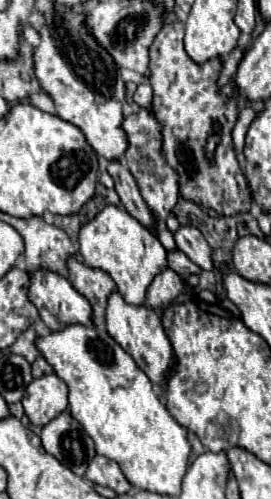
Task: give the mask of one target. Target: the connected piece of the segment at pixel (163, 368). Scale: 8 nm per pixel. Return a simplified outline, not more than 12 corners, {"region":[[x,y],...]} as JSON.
{"region":[[108,296],[106,330],[150,382],[174,364],[160,312]]}

